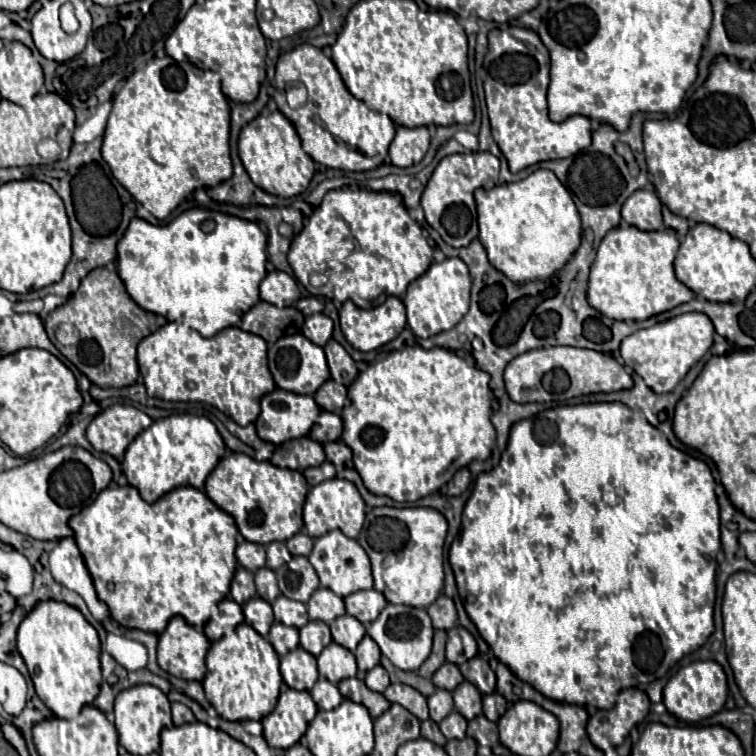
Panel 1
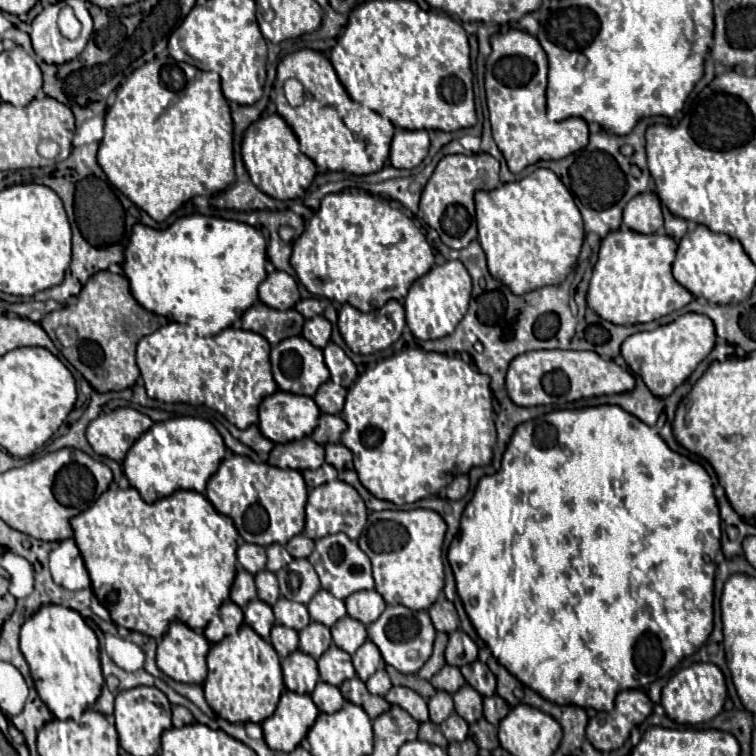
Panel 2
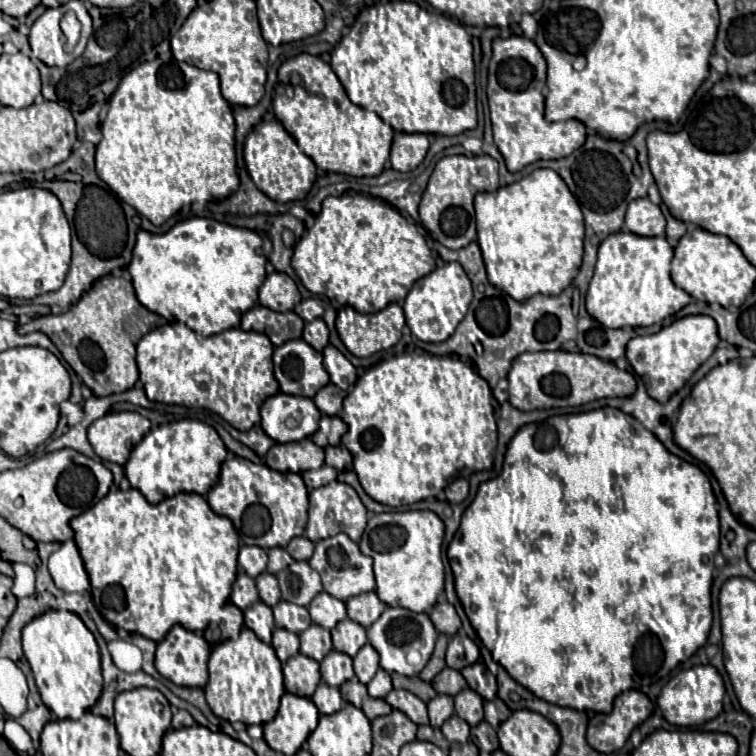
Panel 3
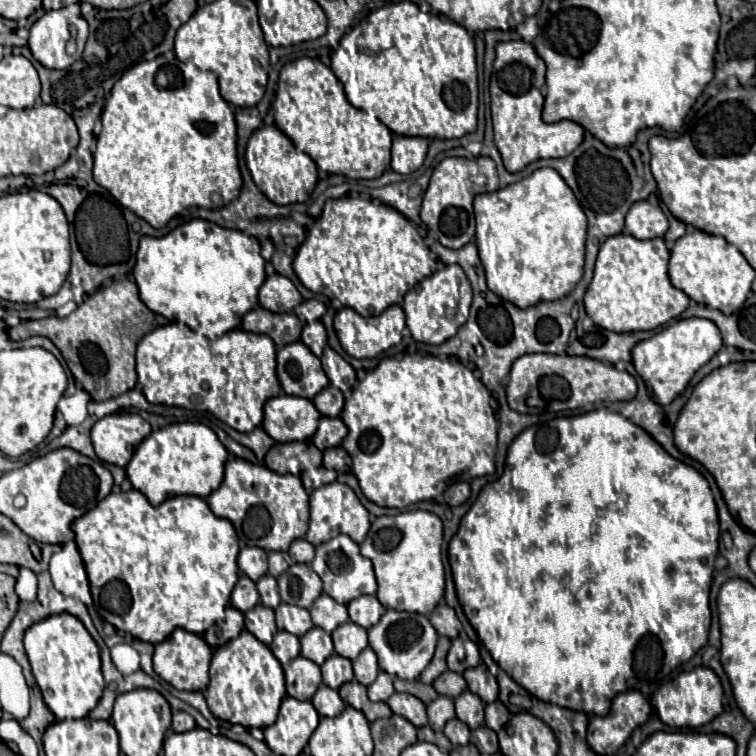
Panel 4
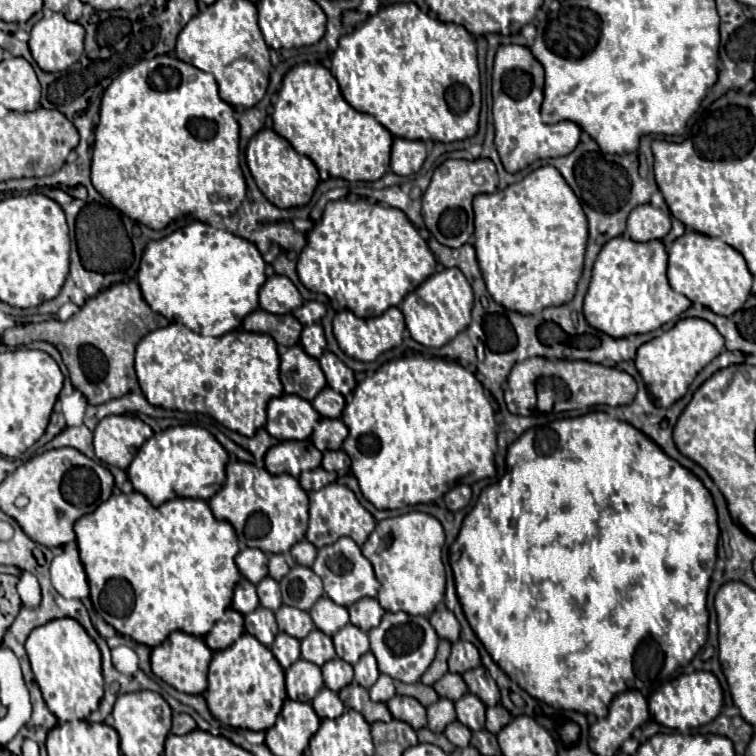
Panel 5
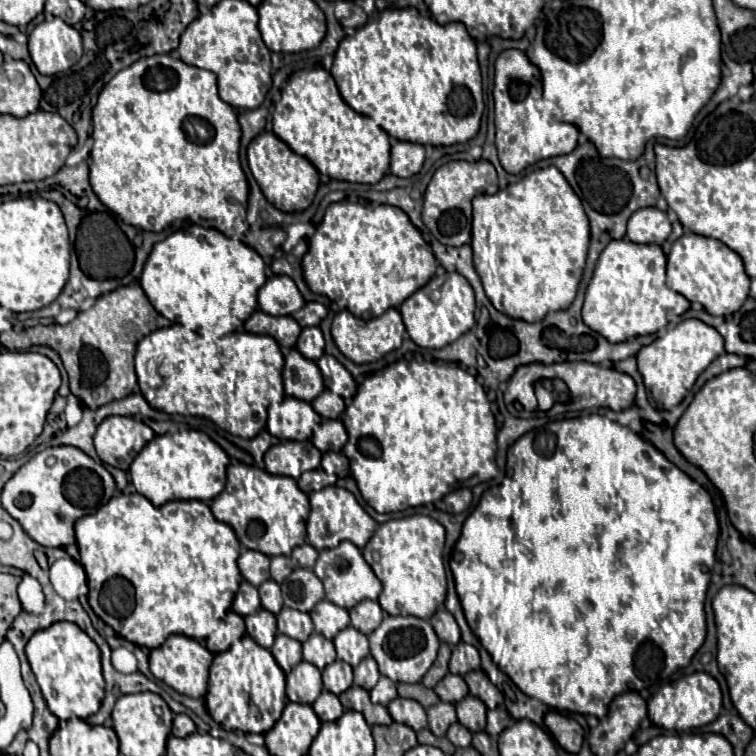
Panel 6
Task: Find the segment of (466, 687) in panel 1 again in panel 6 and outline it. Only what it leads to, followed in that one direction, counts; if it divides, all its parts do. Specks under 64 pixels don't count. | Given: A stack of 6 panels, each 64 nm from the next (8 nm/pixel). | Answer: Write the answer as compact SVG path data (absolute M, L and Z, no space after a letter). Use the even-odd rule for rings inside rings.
M466 696L456 704L458 722L464 724L470 732L482 732L486 726L486 706L476 696Z

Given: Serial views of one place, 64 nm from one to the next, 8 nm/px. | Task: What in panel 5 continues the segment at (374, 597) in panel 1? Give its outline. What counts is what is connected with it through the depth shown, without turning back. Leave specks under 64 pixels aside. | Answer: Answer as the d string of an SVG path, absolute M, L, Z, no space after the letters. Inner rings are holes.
M360 598L356 604L348 606L348 612L350 612L350 622L360 630L368 632L376 624L380 624L384 608L378 604L376 598Z

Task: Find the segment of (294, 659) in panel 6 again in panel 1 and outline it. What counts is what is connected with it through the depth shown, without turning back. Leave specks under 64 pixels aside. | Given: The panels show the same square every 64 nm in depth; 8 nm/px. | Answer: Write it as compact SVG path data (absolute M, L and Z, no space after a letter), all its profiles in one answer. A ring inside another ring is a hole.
M274 622L268 634L270 644L274 646L274 650L278 652L278 656L284 656L286 652L294 650L298 646L298 630L280 622Z

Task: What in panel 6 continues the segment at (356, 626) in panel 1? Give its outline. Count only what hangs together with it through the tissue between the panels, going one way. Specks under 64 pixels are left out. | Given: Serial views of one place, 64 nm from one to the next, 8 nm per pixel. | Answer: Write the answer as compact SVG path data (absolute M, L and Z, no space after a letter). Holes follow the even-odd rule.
M352 626L340 630L334 636L334 646L336 646L338 658L348 662L350 666L358 666L358 662L370 654L368 638Z

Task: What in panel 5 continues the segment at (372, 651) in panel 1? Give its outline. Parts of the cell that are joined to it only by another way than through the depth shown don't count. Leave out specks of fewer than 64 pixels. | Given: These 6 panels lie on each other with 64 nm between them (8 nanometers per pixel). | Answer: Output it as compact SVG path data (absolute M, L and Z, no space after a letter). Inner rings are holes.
M366 652L356 664L354 664L354 680L360 684L360 686L366 686L370 688L376 680L378 680L380 672L378 672L378 664L376 664L376 658L372 652Z

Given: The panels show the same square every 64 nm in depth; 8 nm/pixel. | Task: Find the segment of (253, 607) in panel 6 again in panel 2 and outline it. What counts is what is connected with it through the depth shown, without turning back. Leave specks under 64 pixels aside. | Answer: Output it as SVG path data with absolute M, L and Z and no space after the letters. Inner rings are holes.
M240 570L236 574L236 580L232 584L232 592L230 592L232 602L236 602L240 608L244 608L250 600L256 598L256 586L254 586L254 576L250 572Z

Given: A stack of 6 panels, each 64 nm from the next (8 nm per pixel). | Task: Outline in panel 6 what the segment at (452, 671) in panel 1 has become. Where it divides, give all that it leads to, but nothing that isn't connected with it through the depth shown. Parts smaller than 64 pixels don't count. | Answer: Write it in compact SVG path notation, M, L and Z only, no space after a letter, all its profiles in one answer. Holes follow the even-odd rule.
M448 674L448 676L444 676L444 680L440 680L434 686L434 692L440 696L440 700L456 704L456 702L460 702L468 694L468 686L466 686L462 676Z

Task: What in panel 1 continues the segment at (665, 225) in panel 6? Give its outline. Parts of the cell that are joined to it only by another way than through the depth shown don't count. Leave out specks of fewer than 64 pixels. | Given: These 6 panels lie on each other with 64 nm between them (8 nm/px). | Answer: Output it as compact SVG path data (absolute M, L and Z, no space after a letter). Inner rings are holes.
M636 190L622 206L622 218L640 230L660 230L662 228L662 204L656 192Z

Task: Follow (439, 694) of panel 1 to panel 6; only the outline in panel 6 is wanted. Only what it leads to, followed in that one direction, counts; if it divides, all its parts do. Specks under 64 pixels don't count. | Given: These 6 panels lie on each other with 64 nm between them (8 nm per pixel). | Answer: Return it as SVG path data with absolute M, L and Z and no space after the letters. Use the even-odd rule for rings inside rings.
M438 702L428 708L428 728L434 736L444 736L448 726L456 722L456 710L448 702Z

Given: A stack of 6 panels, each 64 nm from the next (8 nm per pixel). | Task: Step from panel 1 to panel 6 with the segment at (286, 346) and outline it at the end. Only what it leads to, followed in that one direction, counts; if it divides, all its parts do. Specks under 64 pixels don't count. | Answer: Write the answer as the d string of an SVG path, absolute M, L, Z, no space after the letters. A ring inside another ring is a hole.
M292 348L284 358L282 378L286 396L294 396L304 402L312 402L324 390L320 368L316 368L316 362L304 358L296 348Z

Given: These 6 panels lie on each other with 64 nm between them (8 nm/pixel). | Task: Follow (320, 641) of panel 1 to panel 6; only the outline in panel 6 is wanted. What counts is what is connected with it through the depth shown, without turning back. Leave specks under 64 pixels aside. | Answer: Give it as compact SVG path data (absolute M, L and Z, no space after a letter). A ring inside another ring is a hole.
M312 632L312 636L306 642L302 642L302 654L306 662L314 664L320 670L336 660L336 650L332 640L320 636L318 632Z

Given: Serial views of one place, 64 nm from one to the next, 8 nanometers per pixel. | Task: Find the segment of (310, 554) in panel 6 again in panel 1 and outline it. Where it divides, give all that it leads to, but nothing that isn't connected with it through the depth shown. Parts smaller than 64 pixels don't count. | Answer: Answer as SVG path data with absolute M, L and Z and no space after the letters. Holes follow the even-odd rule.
M298 532L286 542L286 546L288 546L290 554L294 554L294 556L308 556L312 550L312 538L304 532Z

